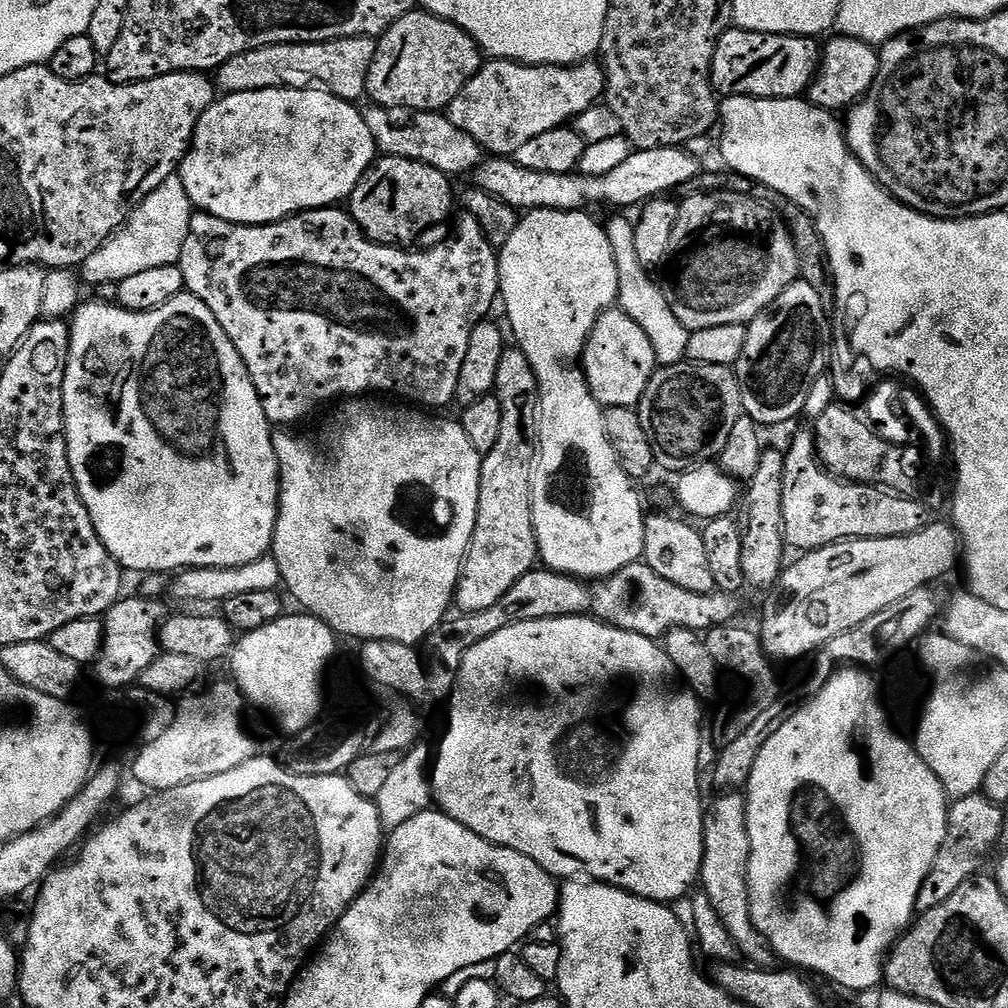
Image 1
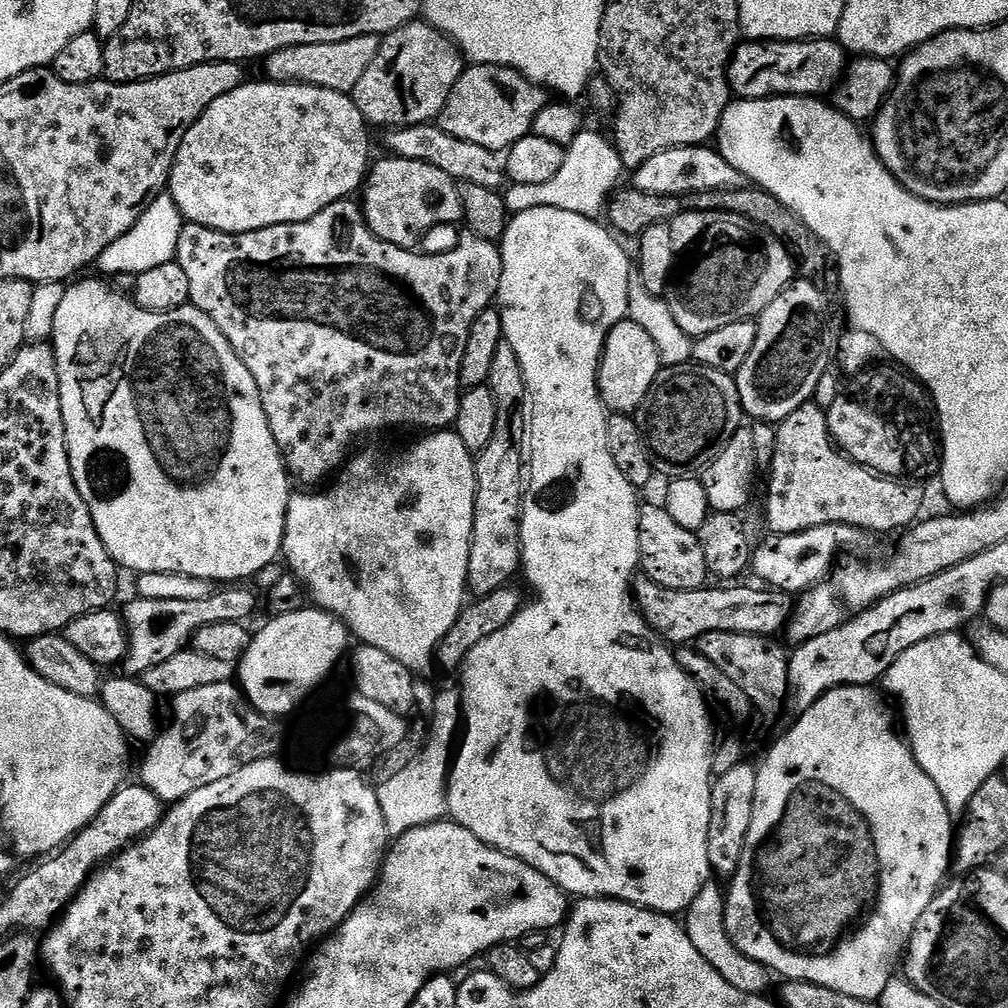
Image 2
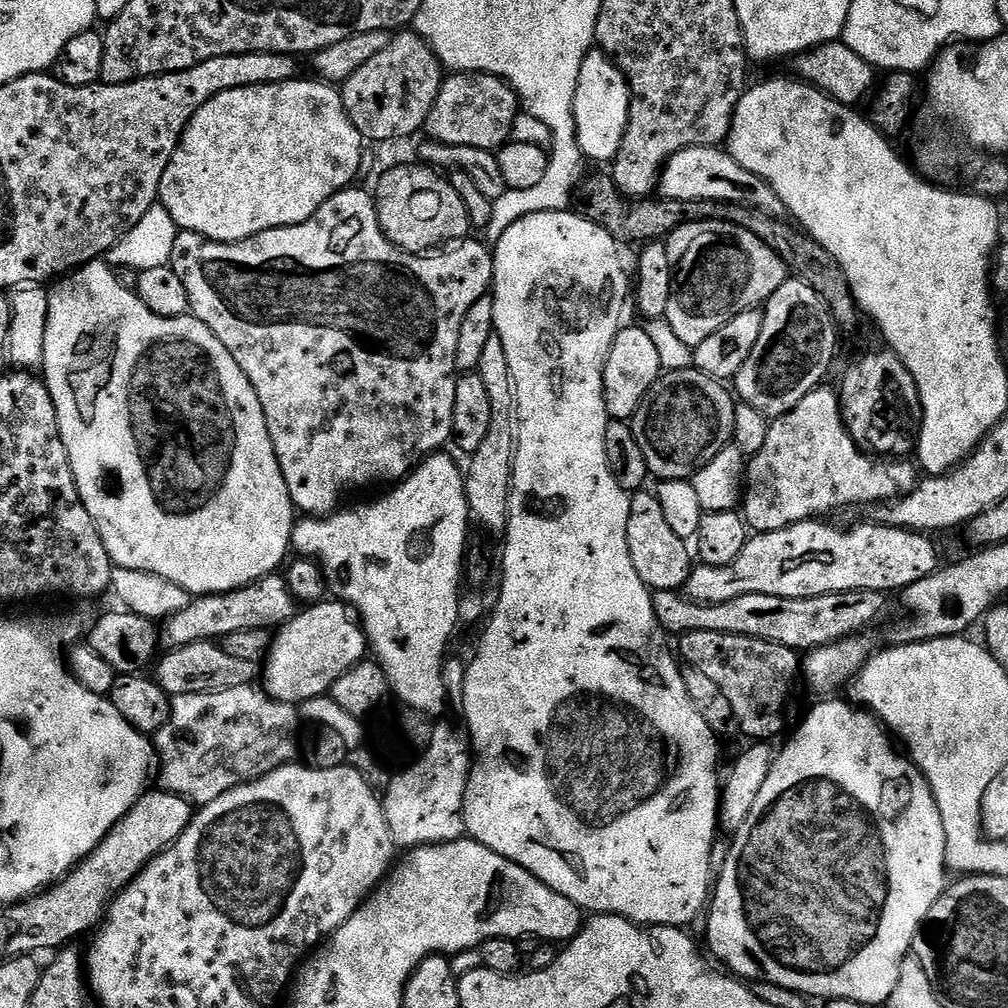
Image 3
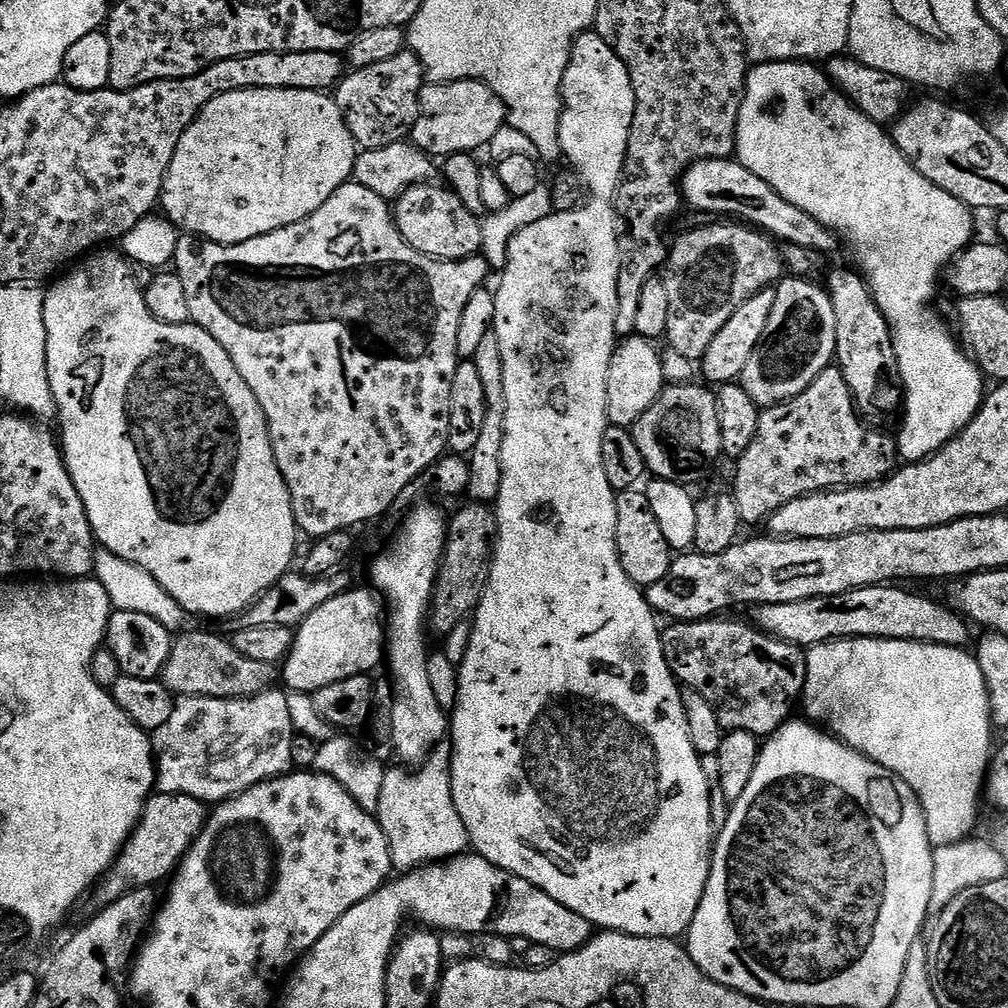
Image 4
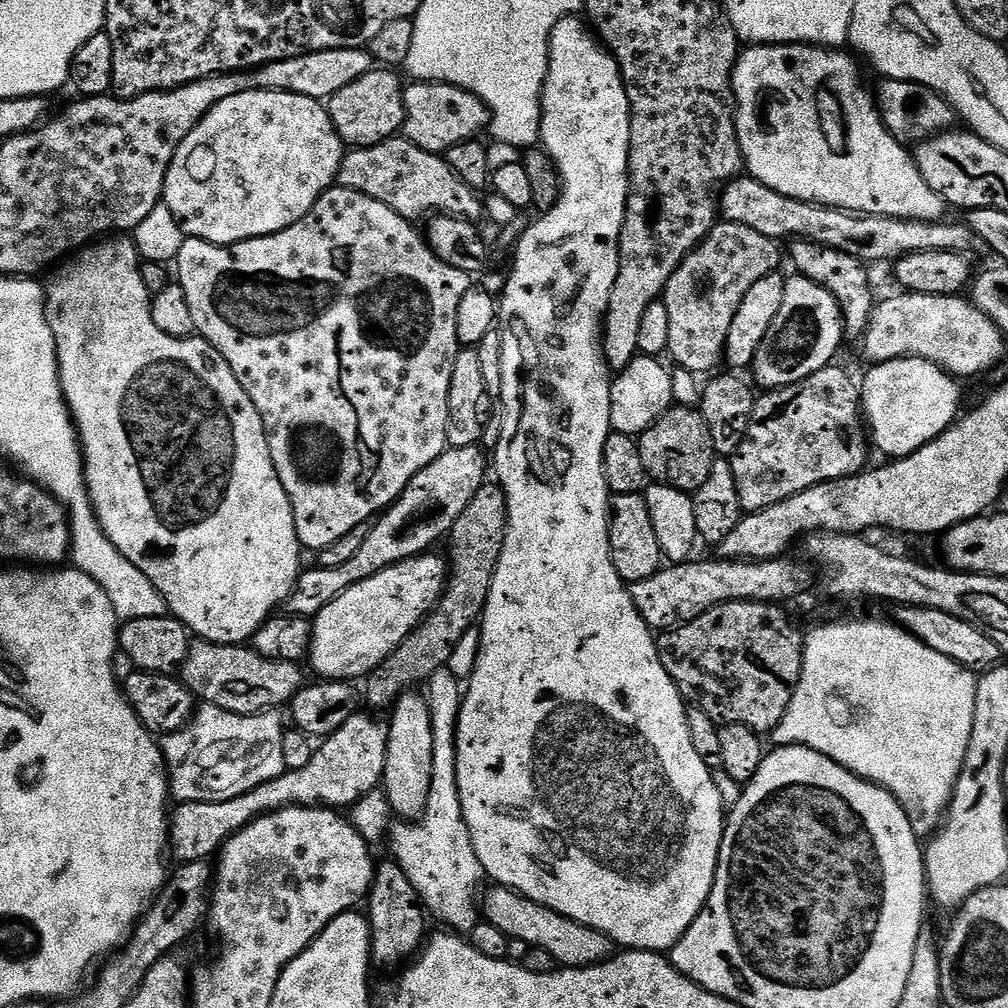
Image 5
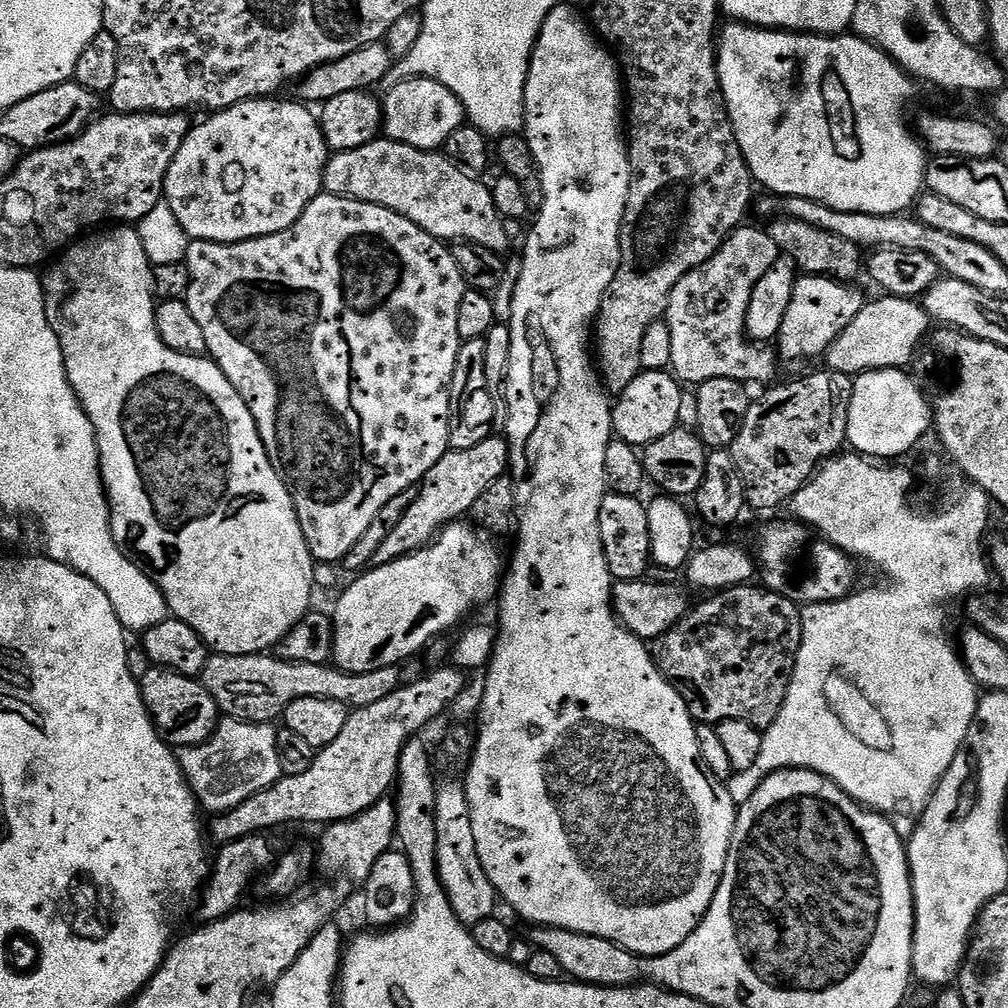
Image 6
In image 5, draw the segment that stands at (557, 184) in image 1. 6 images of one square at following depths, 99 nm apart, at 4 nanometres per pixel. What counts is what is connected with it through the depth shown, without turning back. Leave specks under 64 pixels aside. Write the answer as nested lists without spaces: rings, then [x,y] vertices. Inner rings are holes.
[[[741,174],[723,185],[718,196],[718,212],[727,223],[745,224],[750,226],[750,230],[758,230],[758,234],[766,234],[766,238],[771,240],[818,242],[865,262],[895,262],[901,256],[915,252],[957,252],[960,255],[974,256],[987,251],[982,238],[978,238],[962,222],[948,224],[943,221],[899,220],[893,216],[866,216],[862,212],[846,212],[843,208],[827,208],[824,204],[807,204],[805,200],[778,194],[770,190],[770,186],[747,174]]]

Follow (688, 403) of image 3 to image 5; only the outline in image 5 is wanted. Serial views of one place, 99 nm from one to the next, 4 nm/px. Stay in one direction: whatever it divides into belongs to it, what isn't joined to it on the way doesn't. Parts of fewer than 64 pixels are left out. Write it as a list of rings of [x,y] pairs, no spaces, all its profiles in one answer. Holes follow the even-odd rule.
[[[695,407],[669,408],[651,428],[639,436],[638,443],[642,454],[642,466],[646,466],[653,481],[695,494],[702,482],[710,478],[714,459],[712,439],[704,416]]]

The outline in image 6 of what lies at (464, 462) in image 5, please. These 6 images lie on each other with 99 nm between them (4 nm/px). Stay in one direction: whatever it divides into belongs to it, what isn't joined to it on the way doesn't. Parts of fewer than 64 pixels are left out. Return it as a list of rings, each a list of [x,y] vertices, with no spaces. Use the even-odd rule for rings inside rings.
[[[490,435],[478,442],[478,446],[470,446],[470,450],[449,450],[445,456],[438,458],[434,470],[426,474],[414,502],[410,502],[410,508],[406,514],[402,514],[394,530],[386,534],[386,539],[382,546],[378,546],[378,552],[374,554],[371,563],[376,566],[389,564],[420,548],[428,547],[449,524],[463,521],[471,513],[474,502],[478,502],[479,496],[489,488],[490,482],[505,475],[509,468],[508,441],[503,435]]]

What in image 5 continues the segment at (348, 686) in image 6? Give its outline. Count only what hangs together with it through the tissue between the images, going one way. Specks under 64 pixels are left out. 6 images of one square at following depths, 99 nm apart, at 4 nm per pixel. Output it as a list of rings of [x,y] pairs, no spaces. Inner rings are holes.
[[[197,639],[186,654],[184,667],[178,676],[183,680],[197,701],[213,704],[222,710],[230,710],[234,714],[253,716],[259,712],[271,712],[283,709],[305,687],[304,672],[297,662],[274,662],[270,658],[262,658],[262,654],[252,651],[251,647],[238,644],[212,644],[209,640]]]

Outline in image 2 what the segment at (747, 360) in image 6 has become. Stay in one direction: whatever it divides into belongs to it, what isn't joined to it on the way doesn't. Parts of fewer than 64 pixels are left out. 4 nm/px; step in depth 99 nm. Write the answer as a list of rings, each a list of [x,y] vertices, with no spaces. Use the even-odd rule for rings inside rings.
[[[687,212],[678,218],[670,221],[672,235],[676,238],[677,245],[683,246],[678,256],[678,280],[680,276],[681,284],[669,287],[666,293],[666,299],[670,310],[677,320],[678,326],[682,326],[682,330],[686,330],[686,334],[691,338],[699,338],[710,334],[714,330],[718,330],[722,326],[730,326],[730,322],[738,322],[739,320],[750,320],[759,317],[760,313],[766,310],[766,306],[770,306],[770,302],[774,302],[774,298],[778,298],[778,294],[782,294],[785,288],[789,287],[794,280],[794,261],[791,252],[774,234],[760,230],[753,231],[747,220],[743,220],[738,214],[733,212]]]

